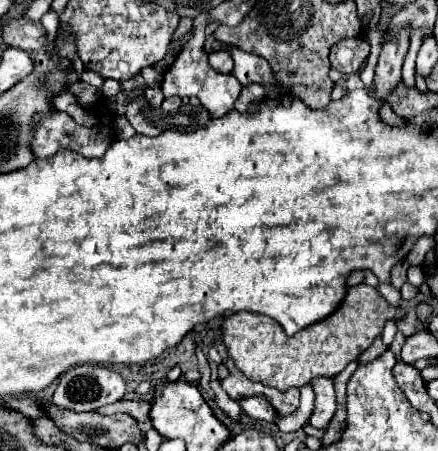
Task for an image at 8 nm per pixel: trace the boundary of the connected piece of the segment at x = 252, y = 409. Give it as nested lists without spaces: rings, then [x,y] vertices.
[[[249,396],[249,398],[241,398],[237,402],[253,418],[263,418],[263,420],[269,420],[269,422],[275,422],[275,418],[277,418],[275,408],[263,396],[253,396],[253,398]]]

